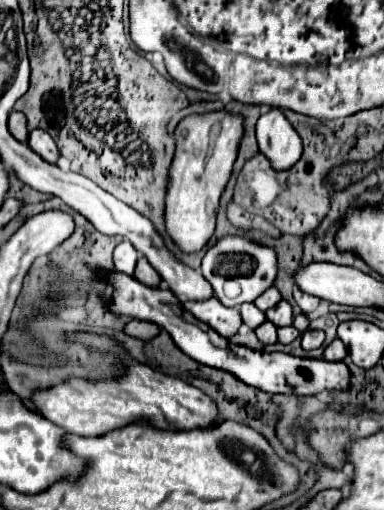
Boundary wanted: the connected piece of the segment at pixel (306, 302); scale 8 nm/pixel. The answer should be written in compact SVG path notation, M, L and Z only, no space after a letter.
M293 286L293 298L295 298L297 306L303 310L303 314L311 314L311 312L315 312L317 306L319 306L319 302L321 302L317 296L311 296L311 294L301 292L299 286Z

